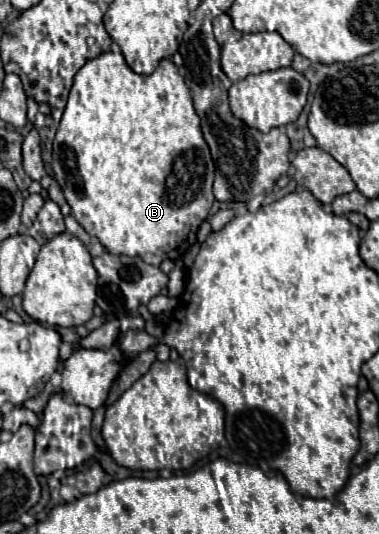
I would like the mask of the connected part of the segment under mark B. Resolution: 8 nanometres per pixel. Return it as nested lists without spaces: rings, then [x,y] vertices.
[[[102,53],[94,59],[90,59],[74,77],[74,85],[70,89],[70,97],[62,115],[62,121],[58,125],[56,137],[54,137],[54,157],[52,157],[52,171],[54,177],[58,181],[58,185],[62,187],[62,193],[68,201],[68,205],[72,207],[72,215],[76,217],[76,221],[86,229],[86,233],[98,237],[98,241],[110,251],[110,253],[122,253],[128,257],[140,257],[150,265],[160,265],[164,259],[180,259],[188,253],[188,249],[196,243],[196,233],[200,223],[208,217],[208,211],[214,203],[214,195],[212,195],[212,181],[214,181],[214,161],[210,157],[208,145],[202,137],[200,131],[200,117],[194,111],[192,105],[192,97],[190,97],[190,89],[184,83],[184,77],[178,75],[176,65],[170,59],[160,61],[160,65],[156,67],[156,71],[152,75],[138,75],[134,73],[122,53]]]

